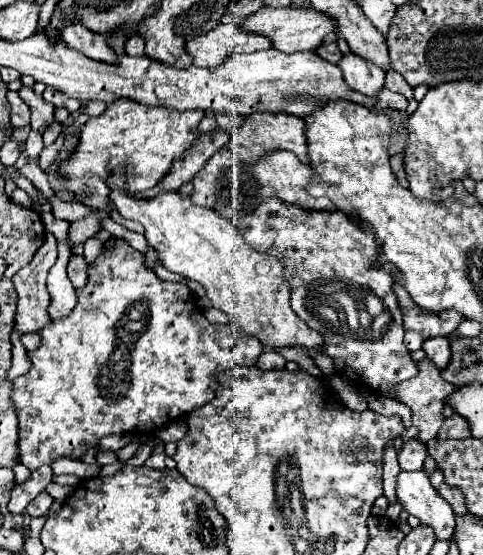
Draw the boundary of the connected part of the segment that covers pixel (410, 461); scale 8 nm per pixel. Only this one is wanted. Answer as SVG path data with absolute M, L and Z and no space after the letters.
M417 439L407 441L399 453L399 465L403 471L419 471L419 469L423 469L427 455L429 453L423 443L417 443Z

